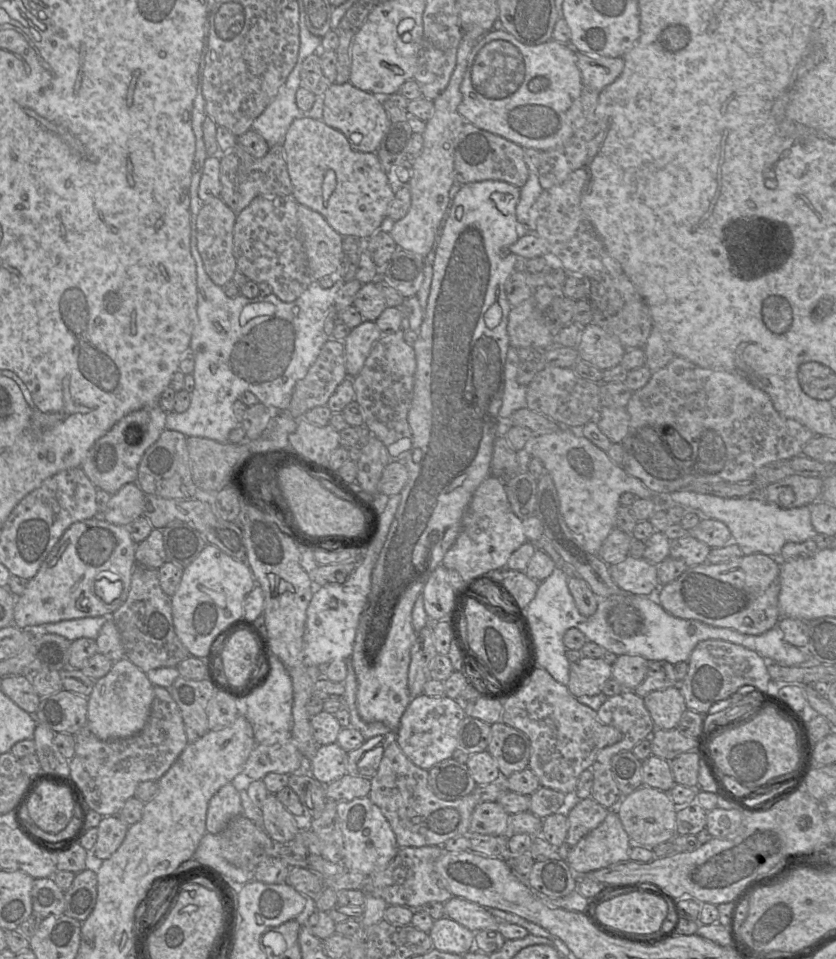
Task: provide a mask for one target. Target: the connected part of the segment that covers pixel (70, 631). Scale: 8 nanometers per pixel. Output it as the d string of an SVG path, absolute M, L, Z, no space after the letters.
M85 617L62 620L56 623L47 623L37 627L26 627L23 629L37 629L38 633L58 634L71 642L79 638L91 638L96 640L102 626L108 618L110 617Z

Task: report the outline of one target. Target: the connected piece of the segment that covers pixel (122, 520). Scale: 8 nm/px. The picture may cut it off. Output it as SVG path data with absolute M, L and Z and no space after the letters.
M137 482L125 484L112 494L100 516L109 523L129 527L144 512L144 495Z

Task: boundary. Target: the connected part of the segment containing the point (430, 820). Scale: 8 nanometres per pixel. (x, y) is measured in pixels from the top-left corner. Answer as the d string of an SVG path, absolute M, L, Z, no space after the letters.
M395 732L385 749L377 773L371 779L371 790L368 797L379 807L389 822L399 848L443 846L448 839L469 835L472 813L480 803L479 799L472 793L451 801L438 798L429 787L428 770L416 766L406 757L395 740Z

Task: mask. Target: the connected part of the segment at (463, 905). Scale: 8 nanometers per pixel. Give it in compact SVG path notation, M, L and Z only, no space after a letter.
M453 897L444 903L445 916L472 932L483 930L498 931L499 920L486 907L464 898Z

